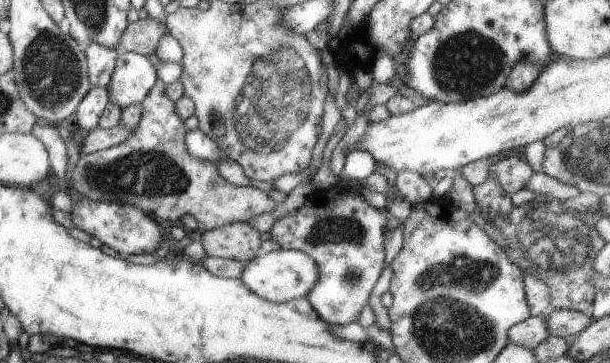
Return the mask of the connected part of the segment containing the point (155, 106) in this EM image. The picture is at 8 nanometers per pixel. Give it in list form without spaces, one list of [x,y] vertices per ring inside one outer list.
[[[158,80],[150,93],[141,101],[142,119],[136,129],[118,145],[95,151],[93,154],[81,155],[72,177],[64,181],[67,190],[76,196],[92,201],[126,204],[137,207],[143,212],[152,214],[158,221],[178,223],[186,213],[196,218],[198,232],[225,226],[227,223],[248,222],[255,215],[270,213],[278,204],[266,192],[253,186],[238,186],[224,180],[218,173],[214,162],[203,160],[188,153],[185,144],[187,127],[185,121],[176,113],[175,102],[166,94],[166,83]]]

